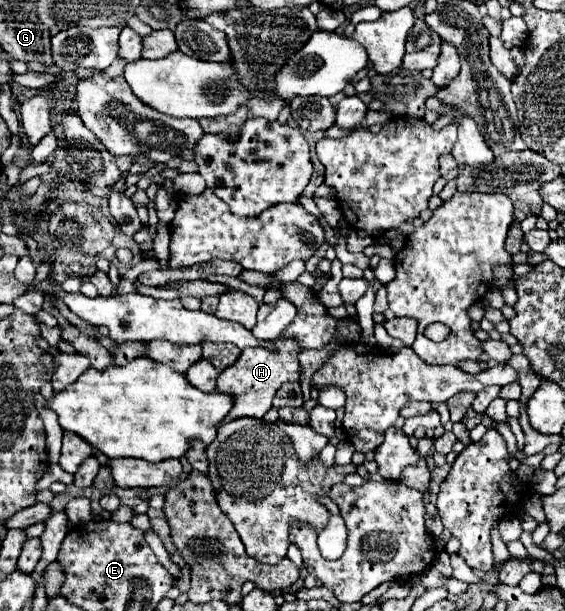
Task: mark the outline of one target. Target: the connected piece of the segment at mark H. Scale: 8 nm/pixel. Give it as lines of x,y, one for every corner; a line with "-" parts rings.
280,336
272,342
276,344
276,350
268,350
266,346
244,348
240,358
236,360
236,364
232,364
224,372
220,372
218,390
224,394
234,394
234,398
236,398
226,420
236,420
236,418
244,418
244,416
262,418
272,408
272,398
282,384
300,382
300,378
302,378
300,362
298,362
298,356
302,352
300,344
296,344
296,340
284,340
284,336

